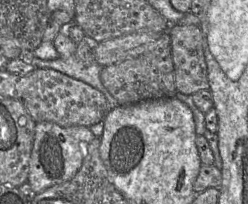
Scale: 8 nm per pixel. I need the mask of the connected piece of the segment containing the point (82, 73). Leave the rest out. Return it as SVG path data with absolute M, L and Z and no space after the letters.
M85 38L76 44L76 52L67 59L42 60L33 56L32 51L22 50L18 59L28 62L36 68L48 68L61 72L69 77L83 81L99 90L107 100L107 113L119 106L101 81L101 66L94 58L93 48L97 45L92 38Z

